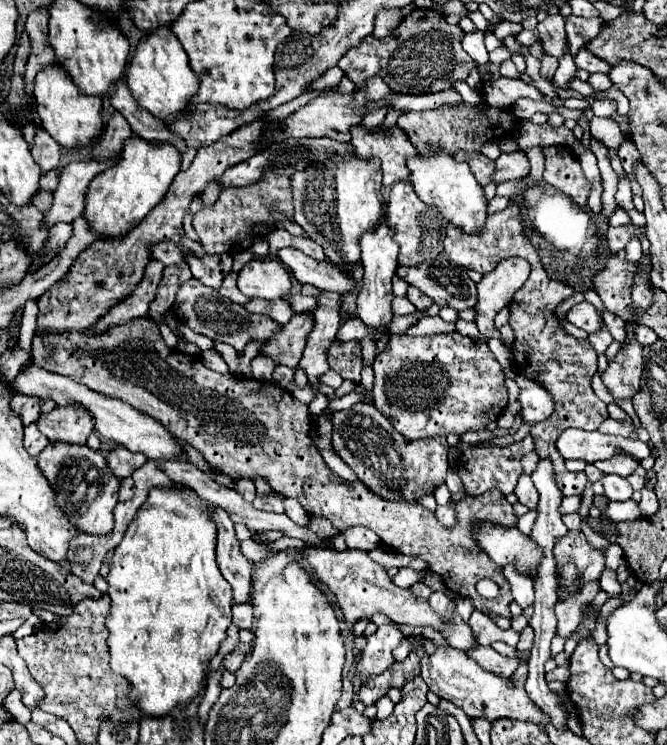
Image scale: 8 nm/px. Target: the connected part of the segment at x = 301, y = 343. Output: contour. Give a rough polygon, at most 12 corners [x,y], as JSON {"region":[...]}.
{"region":[[309,314],[261,348],[275,364],[297,368],[311,328]]}

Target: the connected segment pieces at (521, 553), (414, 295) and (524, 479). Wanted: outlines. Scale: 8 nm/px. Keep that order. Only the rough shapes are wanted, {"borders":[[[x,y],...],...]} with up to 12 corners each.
{"borders":[[[479,524],[477,542],[499,566],[535,576],[541,550],[517,528]],[[409,286],[407,298],[415,306],[431,306],[433,300],[423,296],[417,286]],[[529,474],[519,476],[515,494],[527,508],[537,506]]]}

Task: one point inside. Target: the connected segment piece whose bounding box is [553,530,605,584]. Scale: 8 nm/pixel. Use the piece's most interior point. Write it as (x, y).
(573, 547)

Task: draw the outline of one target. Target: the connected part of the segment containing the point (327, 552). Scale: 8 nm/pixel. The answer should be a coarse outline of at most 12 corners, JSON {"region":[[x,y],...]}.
{"region":[[309,546],[301,556],[337,596],[345,624],[385,614],[433,626],[457,650],[477,646],[457,616],[397,588],[361,550]]}

